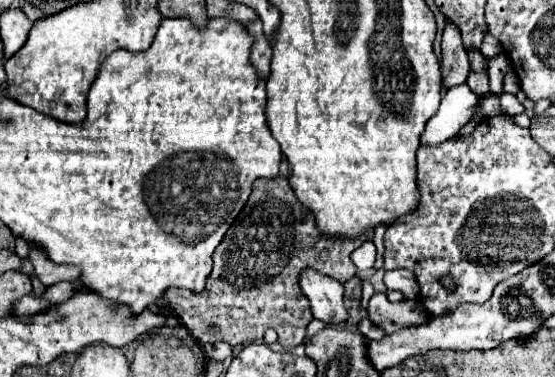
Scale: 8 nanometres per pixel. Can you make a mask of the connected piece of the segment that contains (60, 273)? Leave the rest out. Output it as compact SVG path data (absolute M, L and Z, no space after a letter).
M29 245L29 259L35 265L37 279L47 287L59 281L75 281L79 277L79 267L75 265L55 265L39 245Z

